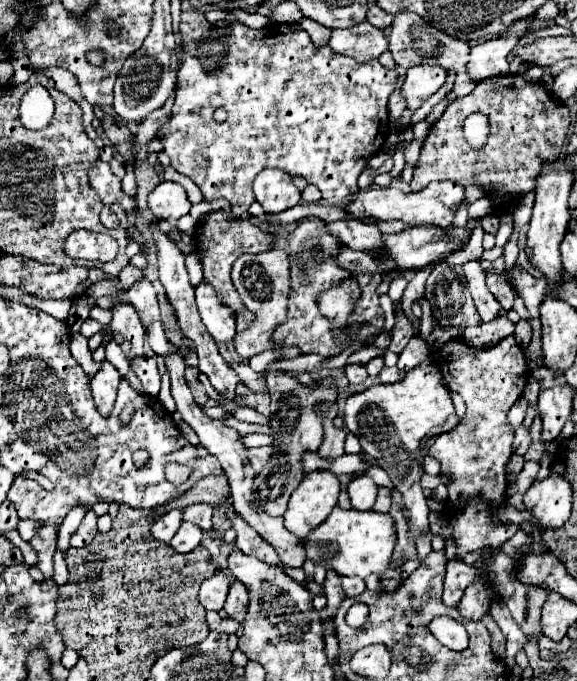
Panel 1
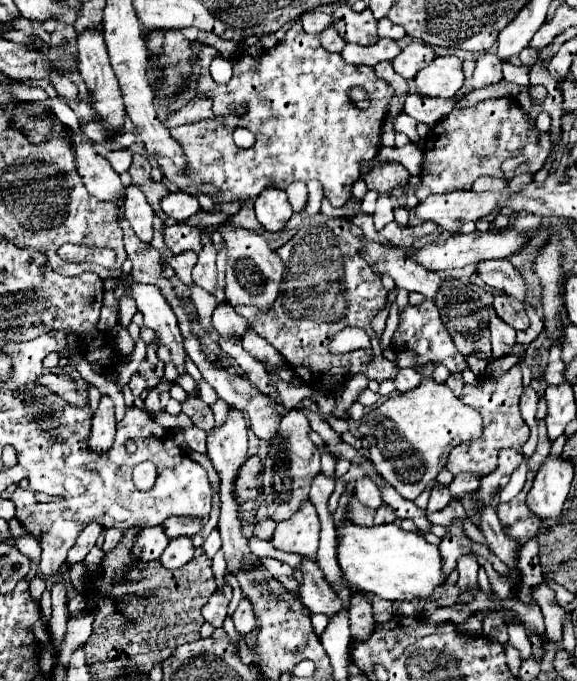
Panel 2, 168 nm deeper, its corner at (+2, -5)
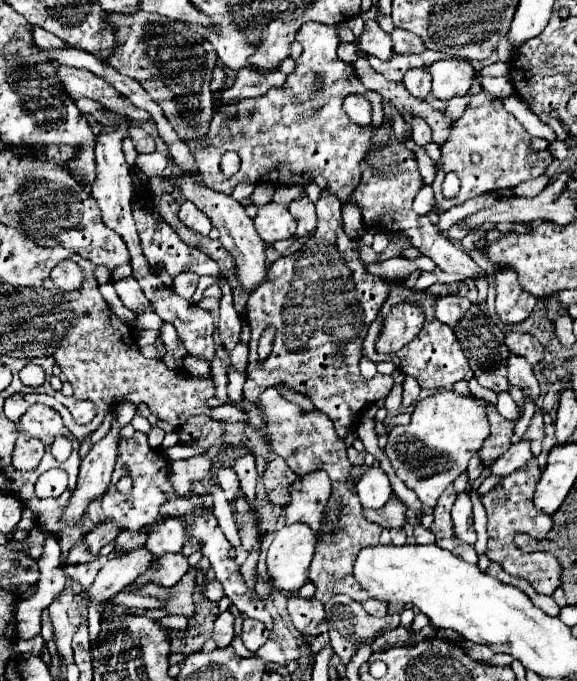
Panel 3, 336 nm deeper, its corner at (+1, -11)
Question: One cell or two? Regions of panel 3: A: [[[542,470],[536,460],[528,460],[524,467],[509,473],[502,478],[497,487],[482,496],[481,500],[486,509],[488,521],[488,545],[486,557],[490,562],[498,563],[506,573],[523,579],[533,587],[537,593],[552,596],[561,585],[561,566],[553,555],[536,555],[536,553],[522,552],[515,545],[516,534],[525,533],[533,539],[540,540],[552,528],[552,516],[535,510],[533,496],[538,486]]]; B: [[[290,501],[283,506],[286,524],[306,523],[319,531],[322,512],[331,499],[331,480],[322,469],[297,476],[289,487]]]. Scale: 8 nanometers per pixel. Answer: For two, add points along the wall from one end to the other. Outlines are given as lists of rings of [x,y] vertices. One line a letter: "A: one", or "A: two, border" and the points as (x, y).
A: one
B: one

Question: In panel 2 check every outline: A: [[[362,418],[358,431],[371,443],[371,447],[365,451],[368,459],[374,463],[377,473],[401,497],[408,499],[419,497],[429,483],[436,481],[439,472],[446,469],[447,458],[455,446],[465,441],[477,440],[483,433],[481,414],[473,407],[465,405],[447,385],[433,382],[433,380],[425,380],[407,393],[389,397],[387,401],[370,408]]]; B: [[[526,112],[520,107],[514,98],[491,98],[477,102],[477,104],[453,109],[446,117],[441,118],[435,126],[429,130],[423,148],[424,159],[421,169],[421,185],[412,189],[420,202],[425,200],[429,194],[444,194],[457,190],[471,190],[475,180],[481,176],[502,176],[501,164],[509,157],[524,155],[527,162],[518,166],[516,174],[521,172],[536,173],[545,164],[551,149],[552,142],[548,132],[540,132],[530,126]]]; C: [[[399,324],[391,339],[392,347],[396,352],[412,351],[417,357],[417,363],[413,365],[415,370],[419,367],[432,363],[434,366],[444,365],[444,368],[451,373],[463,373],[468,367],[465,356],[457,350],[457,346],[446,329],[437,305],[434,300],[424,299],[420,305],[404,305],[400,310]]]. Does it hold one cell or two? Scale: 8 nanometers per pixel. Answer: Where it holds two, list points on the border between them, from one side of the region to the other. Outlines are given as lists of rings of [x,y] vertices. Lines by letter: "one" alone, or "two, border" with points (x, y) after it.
A: one
B: one
C: one

